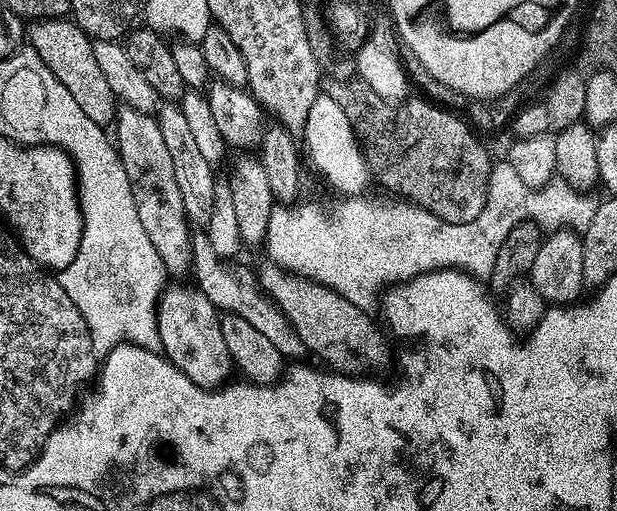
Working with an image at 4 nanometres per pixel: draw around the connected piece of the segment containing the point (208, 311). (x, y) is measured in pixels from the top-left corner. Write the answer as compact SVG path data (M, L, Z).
M192 285L165 286L160 303L156 306L156 316L164 358L169 359L186 377L190 377L194 385L219 389L233 378L234 364L230 349L226 347L226 337L222 335L221 312L199 289Z

